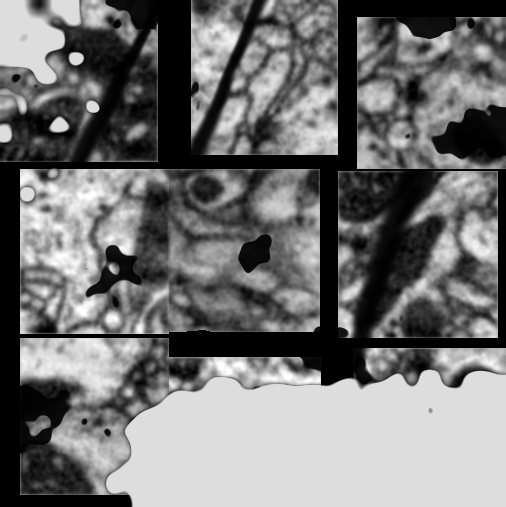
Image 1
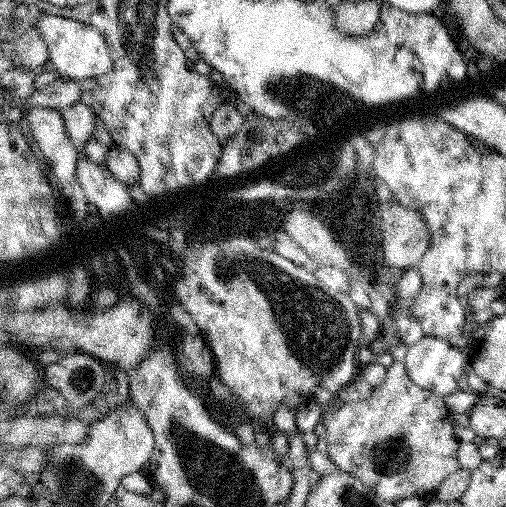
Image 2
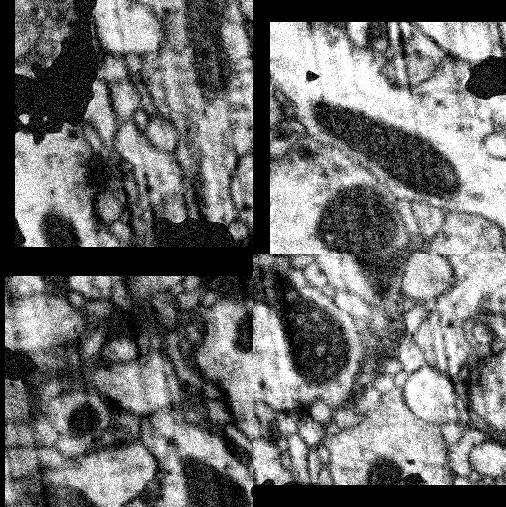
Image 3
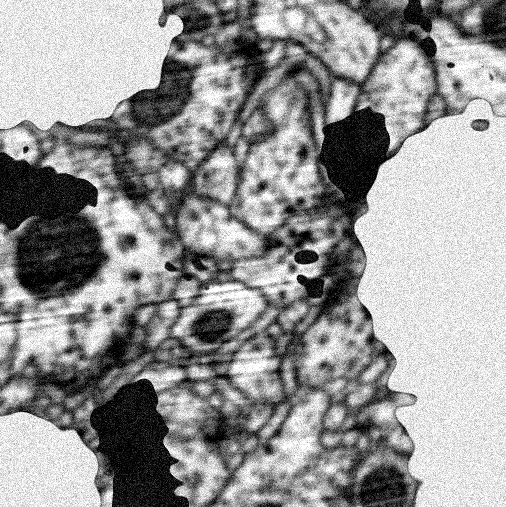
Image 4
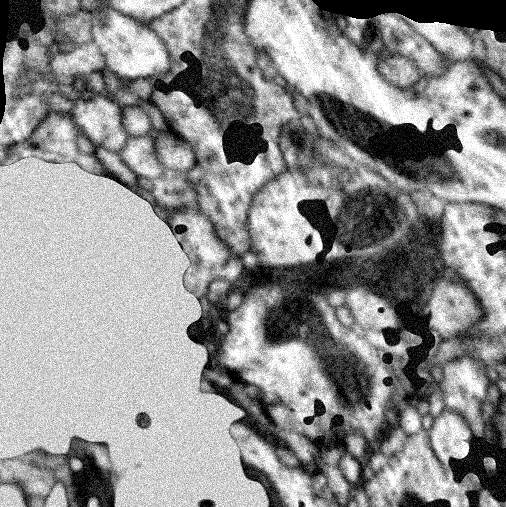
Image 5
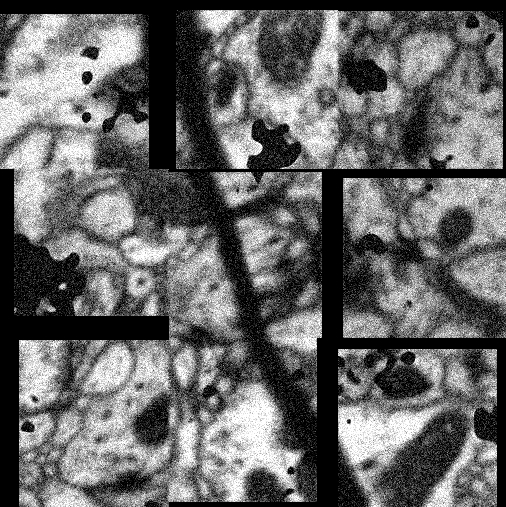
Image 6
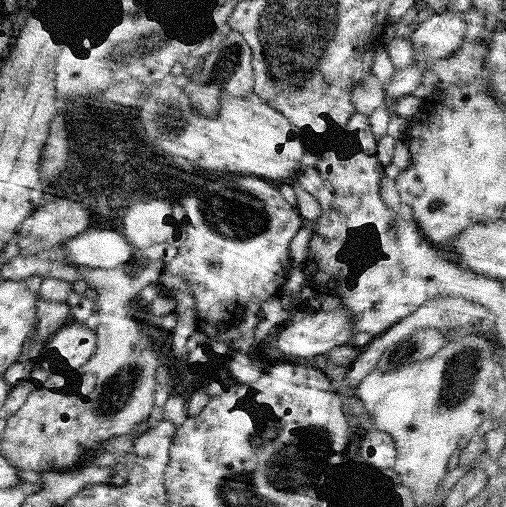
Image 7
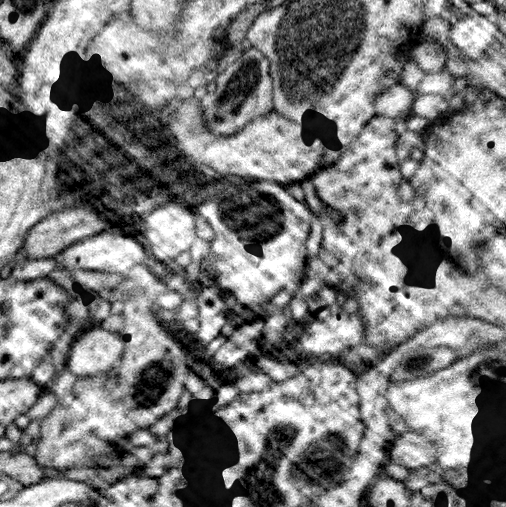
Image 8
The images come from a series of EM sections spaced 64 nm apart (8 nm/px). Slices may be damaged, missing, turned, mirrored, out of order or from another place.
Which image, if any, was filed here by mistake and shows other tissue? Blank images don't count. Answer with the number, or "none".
4

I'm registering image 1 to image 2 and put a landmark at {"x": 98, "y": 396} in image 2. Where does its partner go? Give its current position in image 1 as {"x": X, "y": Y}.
{"x": 190, "y": 206}

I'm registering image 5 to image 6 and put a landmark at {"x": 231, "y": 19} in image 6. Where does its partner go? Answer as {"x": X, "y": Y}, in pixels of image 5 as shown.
{"x": 289, "y": 77}

